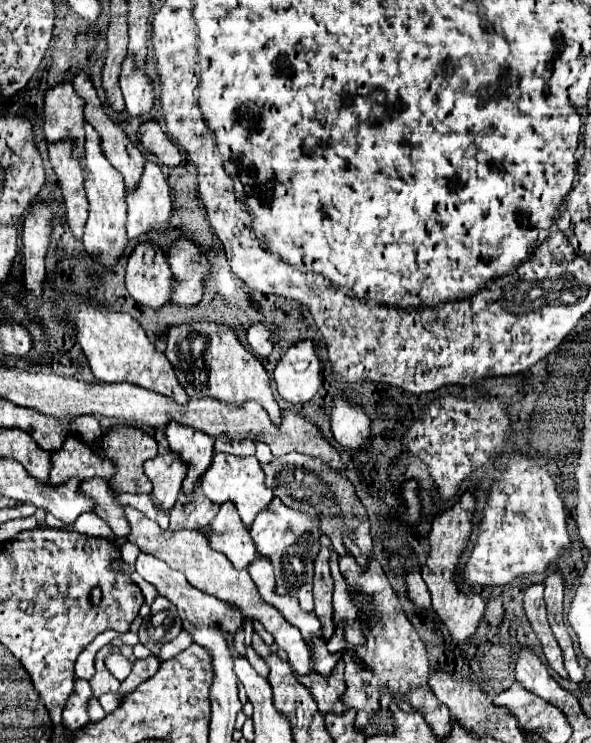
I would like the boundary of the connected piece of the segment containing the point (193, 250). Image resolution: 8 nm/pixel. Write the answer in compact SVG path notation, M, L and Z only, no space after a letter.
M181 235L169 249L169 265L177 277L177 289L171 301L181 307L197 305L205 291L205 277L211 273L207 255L191 239Z

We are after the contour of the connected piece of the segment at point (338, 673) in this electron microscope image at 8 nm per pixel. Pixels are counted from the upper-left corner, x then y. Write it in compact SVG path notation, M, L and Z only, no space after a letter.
M341 659L335 665L335 671L331 671L329 677L323 677L315 671L307 673L307 675L299 675L295 673L297 681L301 681L315 697L319 711L323 715L327 713L335 713L335 715L343 715L347 711L347 705L341 701L347 685L345 685L345 677L343 677L343 669L345 669L345 661Z

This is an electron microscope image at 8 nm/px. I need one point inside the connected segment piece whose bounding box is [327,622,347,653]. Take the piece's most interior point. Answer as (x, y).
(337, 642)

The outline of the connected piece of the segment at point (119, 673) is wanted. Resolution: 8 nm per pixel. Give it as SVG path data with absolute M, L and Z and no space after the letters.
M111 653L111 655L105 659L105 665L107 665L107 669L109 669L119 681L123 681L123 679L131 673L131 663L129 663L129 659L125 659L121 653Z

